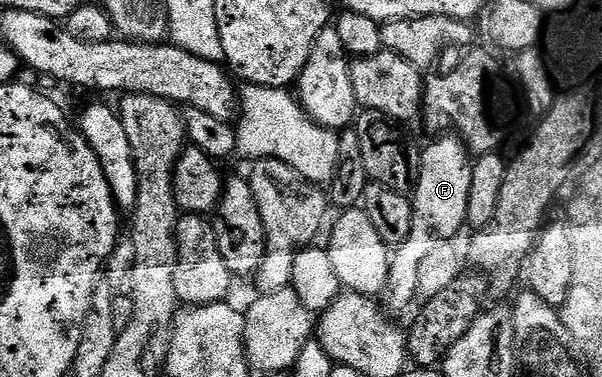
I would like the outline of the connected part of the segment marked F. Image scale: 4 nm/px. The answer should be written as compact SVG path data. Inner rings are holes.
M441 136L429 147L421 150L421 175L417 181L416 190L412 191L413 203L413 231L409 239L399 247L400 253L405 253L401 258L392 263L389 268L389 282L385 286L384 305L388 313L397 316L397 313L415 298L415 274L411 264L417 263L429 247L438 240L449 240L466 225L467 196L471 192L471 172L473 162L465 143L456 136Z

